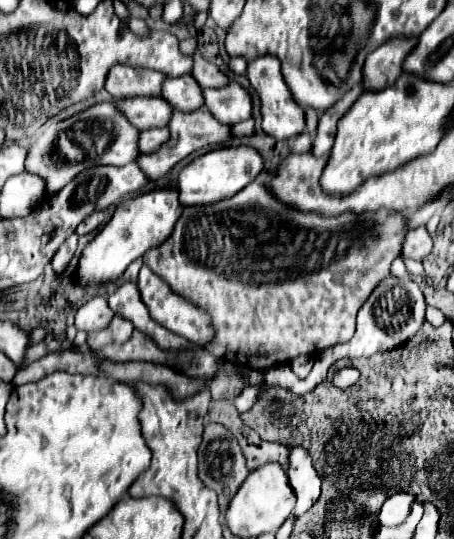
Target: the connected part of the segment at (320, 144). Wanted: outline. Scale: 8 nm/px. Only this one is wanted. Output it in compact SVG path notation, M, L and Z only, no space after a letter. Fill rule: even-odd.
M355 85L353 89L349 89L343 99L339 99L329 111L325 111L321 117L319 117L319 125L317 125L317 133L315 133L315 139L313 139L313 147L311 147L311 153L317 155L317 157L325 157L329 155L331 151L331 145L333 145L333 137L335 137L335 131L337 131L337 121L343 117L343 113L347 113L347 109L353 105L353 101L363 93L361 85Z

